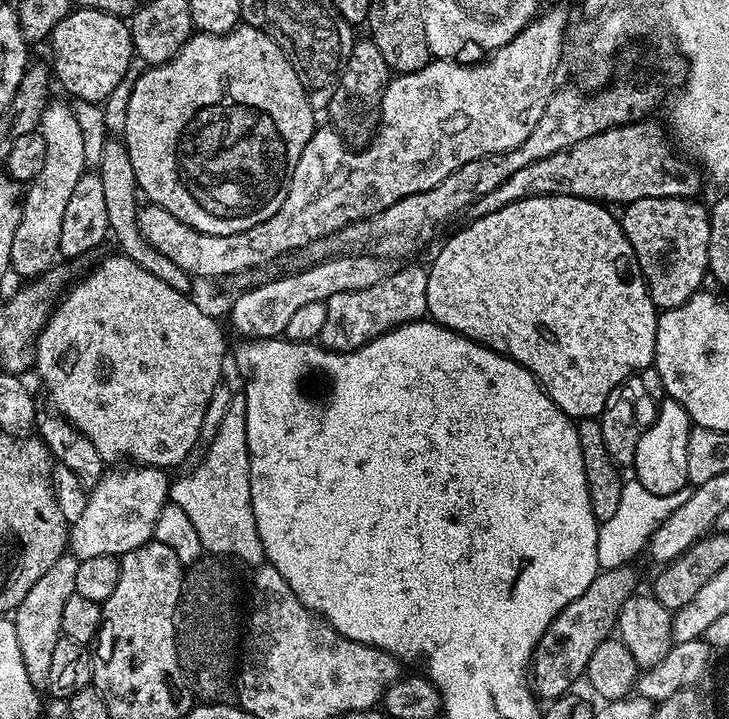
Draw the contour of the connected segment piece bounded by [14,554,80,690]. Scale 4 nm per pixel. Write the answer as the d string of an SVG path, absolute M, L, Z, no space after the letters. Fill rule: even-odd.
M65 554L30 586L26 598L14 609L14 623L18 650L22 654L22 662L26 666L26 674L30 674L30 682L38 690L48 687L50 678L50 662L54 658L54 646L62 639L60 627L62 626L62 609L66 606L66 598L74 595L76 587L74 578L78 575L80 560L71 554Z

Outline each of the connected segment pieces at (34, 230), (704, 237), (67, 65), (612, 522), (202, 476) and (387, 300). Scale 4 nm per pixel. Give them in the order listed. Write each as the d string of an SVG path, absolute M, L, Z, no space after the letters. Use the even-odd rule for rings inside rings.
M49 102L40 119L38 131L42 141L40 172L23 193L22 218L18 222L18 230L14 230L12 247L11 271L20 276L28 276L24 278L43 276L57 263L62 238L62 217L74 186L78 186L78 178L82 178L86 171L84 128L79 118L72 113L70 105Z
M667 196L666 198L638 198L633 204L623 205L624 216L619 217L620 228L626 234L630 246L636 255L640 272L644 275L644 285L657 309L682 306L695 294L701 291L700 284L709 275L708 251L710 250L710 215L707 207L696 204L695 199L683 196Z
M77 7L69 12L58 26L54 26L51 44L50 68L55 83L80 100L107 100L134 59L131 27L121 17L93 8Z
M635 478L629 479L622 490L621 504L618 506L617 513L606 523L599 525L600 568L616 569L631 563L634 556L647 549L648 539L652 537L654 530L658 530L661 522L670 518L670 514L678 510L678 506L682 506L682 502L686 502L686 498L690 498L691 493L692 488L685 486L674 494L650 494L650 490L646 490L646 486L639 484Z
M233 395L230 406L226 410L226 418L222 418L222 426L218 426L218 434L214 434L212 441L207 444L204 457L200 465L189 476L173 483L170 488L171 503L177 504L190 518L194 530L198 530L198 538L202 542L204 552L215 554L221 558L233 556L244 564L259 566L265 563L262 538L258 538L258 526L254 522L254 510L250 498L250 458L246 446L246 406L243 395Z
M427 267L402 268L398 272L391 271L382 282L366 286L366 290L346 290L342 294L334 294L334 298L326 302L326 322L322 325L318 341L320 347L329 348L332 352L353 352L391 328L425 319L428 316L427 281Z

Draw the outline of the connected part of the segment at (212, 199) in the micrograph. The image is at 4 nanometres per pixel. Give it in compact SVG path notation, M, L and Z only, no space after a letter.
M241 23L226 34L215 36L205 32L196 32L184 43L182 50L174 54L164 64L145 67L144 73L134 82L134 90L130 94L130 106L126 106L126 126L122 133L124 145L128 147L130 162L134 162L137 189L151 203L162 210L174 214L186 226L198 230L202 234L238 234L242 230L250 230L250 226L258 226L258 222L266 222L286 202L288 187L294 174L294 166L298 166L298 158L302 158L302 150L306 150L306 142L310 142L312 133L318 127L317 113L308 100L298 74L294 74L294 66L282 54L282 50L262 30Z

